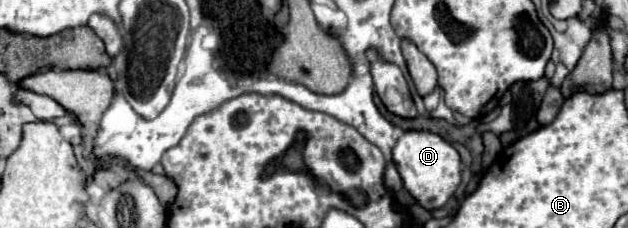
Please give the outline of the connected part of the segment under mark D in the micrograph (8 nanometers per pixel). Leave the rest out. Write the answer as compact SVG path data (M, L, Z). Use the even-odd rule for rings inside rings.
M405 132L395 148L393 148L393 162L399 170L399 176L407 188L407 192L425 208L425 210L439 210L443 208L449 198L455 194L461 182L461 158L459 152L445 142L439 134L433 132Z

